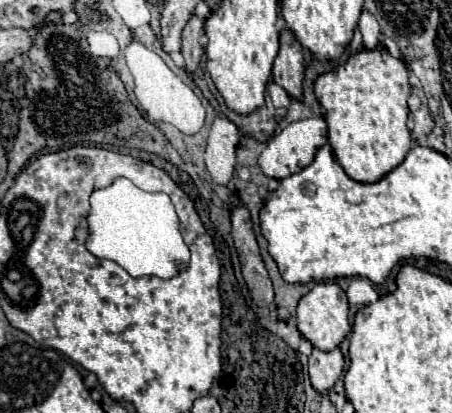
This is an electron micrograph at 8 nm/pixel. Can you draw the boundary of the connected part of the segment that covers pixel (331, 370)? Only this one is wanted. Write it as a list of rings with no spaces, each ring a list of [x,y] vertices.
[[[335,347],[333,351],[321,351],[321,349],[313,349],[311,357],[309,357],[309,379],[311,385],[315,387],[317,393],[329,391],[335,381],[339,379],[341,371],[343,371],[343,353],[339,347]]]

